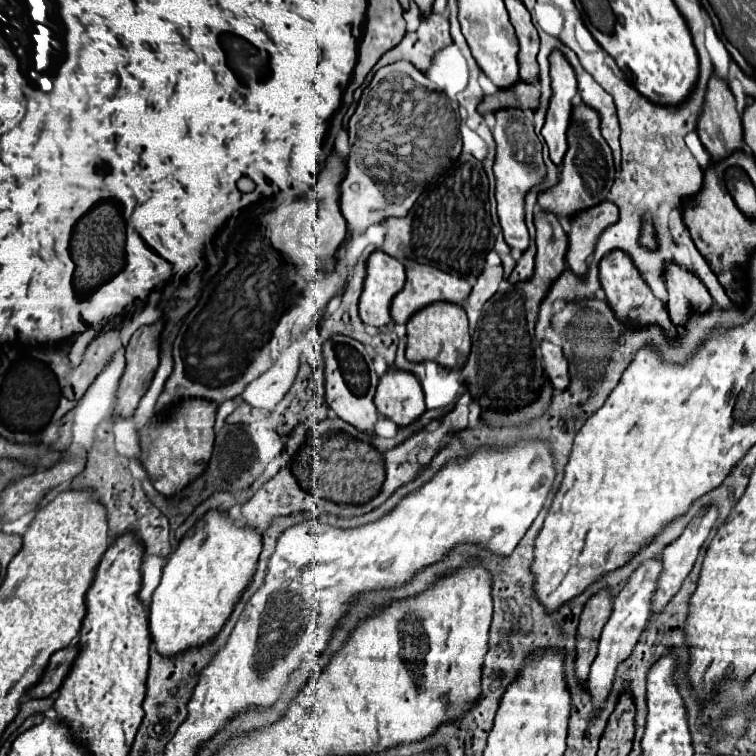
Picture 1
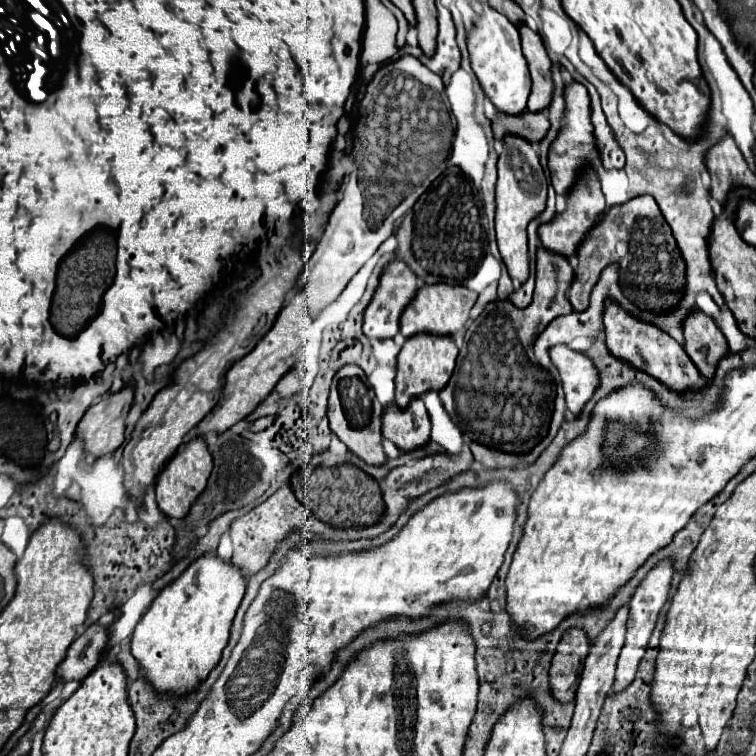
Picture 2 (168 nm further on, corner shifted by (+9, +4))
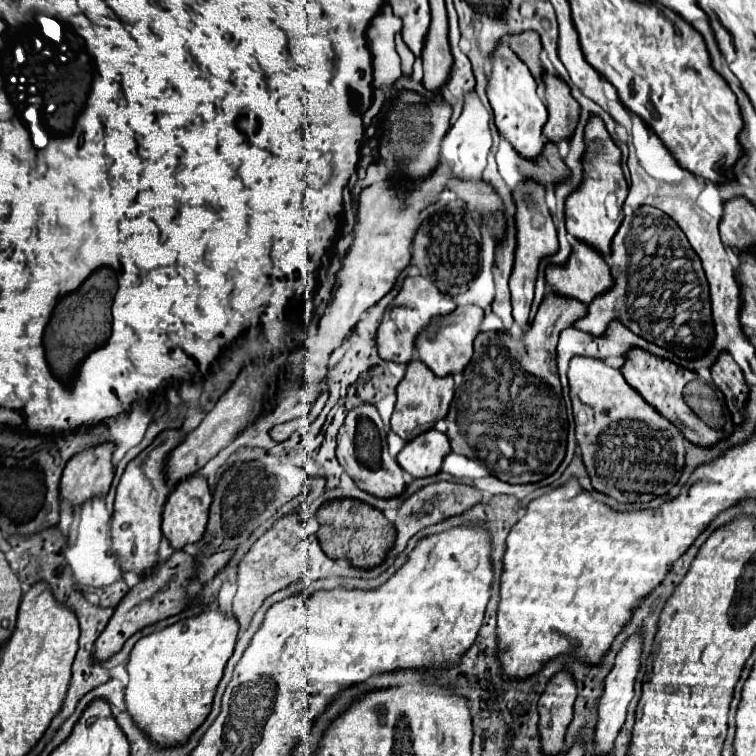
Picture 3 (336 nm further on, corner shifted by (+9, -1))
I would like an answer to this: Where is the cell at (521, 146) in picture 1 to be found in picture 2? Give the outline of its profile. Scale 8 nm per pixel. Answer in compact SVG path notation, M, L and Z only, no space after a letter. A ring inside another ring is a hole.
M507 133L503 137L503 149L499 153L497 173L499 173L499 179L495 185L497 245L499 245L499 253L503 257L503 263L507 265L509 275L523 283L529 275L527 223L545 209L547 181L545 181L545 173L541 169L541 163L533 145L527 139L513 133Z

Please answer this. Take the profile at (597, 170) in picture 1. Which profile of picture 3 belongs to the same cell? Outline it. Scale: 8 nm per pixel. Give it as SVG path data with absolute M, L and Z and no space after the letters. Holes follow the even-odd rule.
M573 240L573 252L567 264L563 268L549 266L545 278L555 294L583 304L591 304L615 284L607 262L597 256L593 248L587 248L587 244L579 244L577 240Z

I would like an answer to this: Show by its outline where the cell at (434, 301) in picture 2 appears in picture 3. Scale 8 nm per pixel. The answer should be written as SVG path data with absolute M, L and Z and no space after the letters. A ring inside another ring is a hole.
M457 306L449 318L453 318L453 324L447 324L447 318L437 320L427 332L423 332L423 336L419 336L417 344L417 358L429 366L435 376L455 376L467 368L473 358L473 340L481 332L483 310L479 306Z

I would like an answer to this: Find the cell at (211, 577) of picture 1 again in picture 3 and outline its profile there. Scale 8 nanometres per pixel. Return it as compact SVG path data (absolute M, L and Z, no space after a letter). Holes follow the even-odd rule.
M217 608L205 610L197 618L181 620L173 626L167 626L163 630L157 630L149 636L143 636L135 648L131 650L127 672L129 682L125 686L125 704L127 712L137 728L143 728L145 736L157 744L159 748L173 748L179 744L185 744L189 736L199 728L199 724L205 722L207 714L211 712L213 694L223 678L223 670L227 660L233 654L235 638L237 638L237 620L223 616Z

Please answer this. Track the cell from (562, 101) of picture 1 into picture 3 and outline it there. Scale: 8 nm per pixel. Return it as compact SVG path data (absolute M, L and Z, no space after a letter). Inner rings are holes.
M591 118L591 122L587 124L585 142L589 146L589 150L587 150L587 154L583 158L585 180L583 180L583 186L567 198L565 224L567 224L567 232L575 240L591 246L601 256L607 256L611 252L611 240L613 240L615 232L619 230L623 216L619 216L617 220L611 220L607 216L605 200L607 200L609 194L615 194L617 202L623 204L625 198L627 198L629 186L627 186L625 176L623 176L623 170L621 170L621 150L615 146L615 142L611 140L609 132L605 130L605 126L603 126L603 122L599 118Z

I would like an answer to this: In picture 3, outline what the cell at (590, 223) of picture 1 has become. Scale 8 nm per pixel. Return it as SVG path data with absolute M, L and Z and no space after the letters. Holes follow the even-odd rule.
M641 206L641 212L625 216L613 238L609 268L615 276L615 286L587 306L587 316L579 320L575 328L591 332L593 336L603 336L611 320L619 320L633 334L667 348L679 358L695 360L705 356L715 338L709 284L697 252L675 220L651 206Z

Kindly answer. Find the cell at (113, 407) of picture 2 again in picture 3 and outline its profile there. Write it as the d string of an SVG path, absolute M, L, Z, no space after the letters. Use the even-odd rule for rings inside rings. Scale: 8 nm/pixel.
M101 444L73 456L61 478L61 498L79 508L91 498L105 496L113 482L113 450L113 444Z

